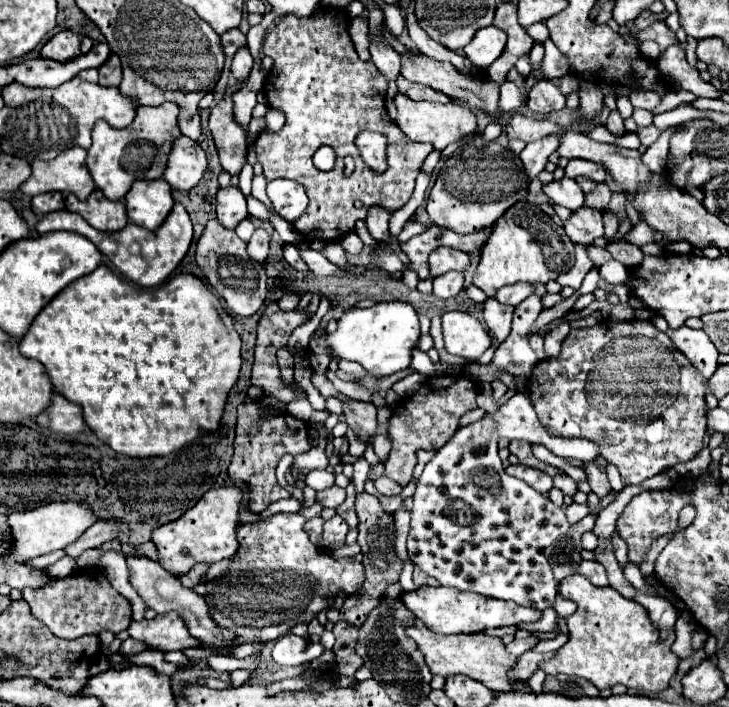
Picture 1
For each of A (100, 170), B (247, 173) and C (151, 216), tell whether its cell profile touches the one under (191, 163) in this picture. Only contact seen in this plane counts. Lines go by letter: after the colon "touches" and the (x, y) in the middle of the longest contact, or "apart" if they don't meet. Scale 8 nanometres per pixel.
A: touches (169, 154)
B: apart
C: touches (168, 183)

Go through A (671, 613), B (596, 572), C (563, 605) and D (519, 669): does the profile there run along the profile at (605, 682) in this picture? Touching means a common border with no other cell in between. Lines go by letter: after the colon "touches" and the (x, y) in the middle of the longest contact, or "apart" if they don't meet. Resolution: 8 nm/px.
A: touches (651, 620)
B: touches (590, 581)
C: touches (570, 600)
D: touches (544, 660)

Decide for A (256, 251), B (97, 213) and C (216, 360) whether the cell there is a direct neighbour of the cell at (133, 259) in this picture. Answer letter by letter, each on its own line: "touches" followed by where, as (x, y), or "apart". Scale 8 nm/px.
A: apart
B: touches (93, 226)
C: touches (145, 287)

